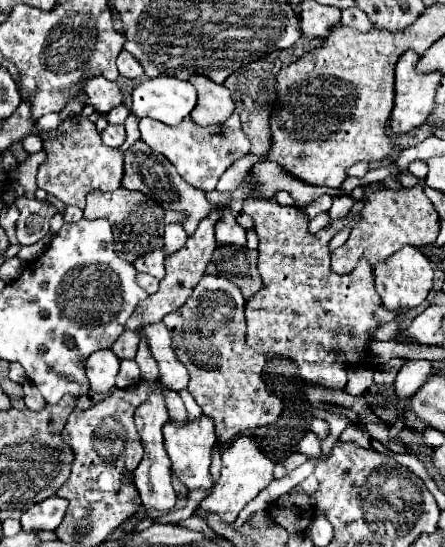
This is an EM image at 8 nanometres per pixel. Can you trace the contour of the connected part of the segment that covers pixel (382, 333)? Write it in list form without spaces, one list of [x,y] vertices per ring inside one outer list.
[[[393,321],[393,323],[379,325],[379,327],[373,331],[371,339],[373,339],[373,341],[389,341],[389,339],[395,337],[395,333],[397,333],[397,323]]]

